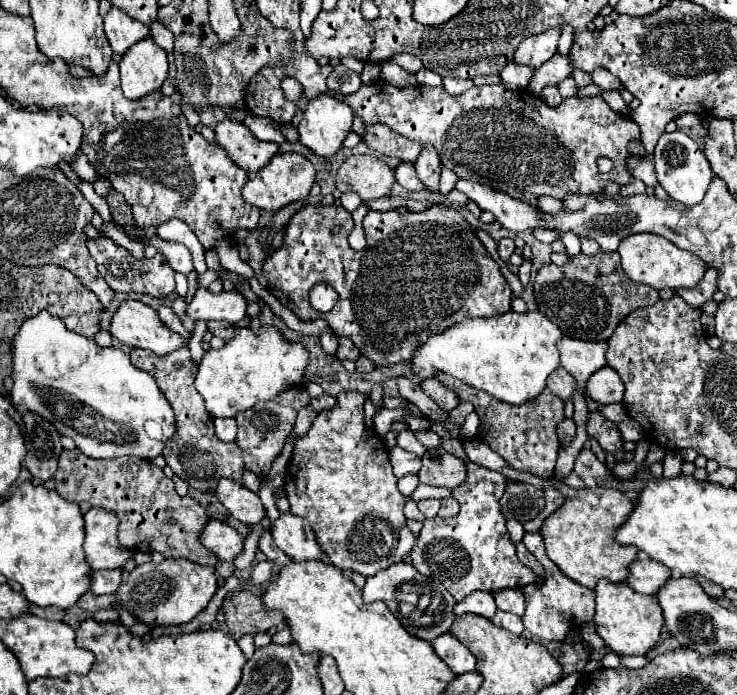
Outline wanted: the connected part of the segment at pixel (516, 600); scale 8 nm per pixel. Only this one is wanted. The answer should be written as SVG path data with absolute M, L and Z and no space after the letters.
M505 589L505 591L497 591L495 595L495 603L501 611L511 611L515 615L523 615L525 611L525 603L523 603L523 593L521 589Z

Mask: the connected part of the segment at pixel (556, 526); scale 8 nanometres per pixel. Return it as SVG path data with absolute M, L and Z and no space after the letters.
M593 487L579 489L575 497L565 499L565 503L551 513L539 533L543 537L547 557L573 581L593 589L599 579L621 583L627 577L627 567L635 561L637 551L633 545L619 545L615 541L615 529L627 519L633 509L633 501L625 499L619 489L613 487Z

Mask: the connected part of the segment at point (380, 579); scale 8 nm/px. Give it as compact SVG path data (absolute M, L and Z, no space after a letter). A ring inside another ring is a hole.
M395 563L389 569L381 569L379 573L365 579L365 587L361 589L363 601L373 603L373 601L381 599L397 616L399 610L398 603L395 601L395 591L401 583L409 583L409 581L415 581L415 583L421 581L421 573L415 571L415 567L411 563Z

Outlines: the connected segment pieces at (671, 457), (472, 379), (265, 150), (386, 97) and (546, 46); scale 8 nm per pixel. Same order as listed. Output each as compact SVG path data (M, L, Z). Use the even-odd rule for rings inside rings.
M667 453L667 457L663 459L663 476L675 477L681 473L681 455L677 453Z
M507 311L491 319L467 319L441 335L433 335L419 347L411 365L421 379L433 377L433 371L443 371L499 401L525 405L547 387L547 377L561 365L557 349L561 337L561 329L539 311Z
M223 119L215 129L217 145L221 145L229 157L245 171L257 173L279 151L273 141L259 141L243 123Z
M385 81L363 85L363 93L349 95L347 105L361 117L365 125L381 123L391 131L419 141L423 145L433 145L439 153L441 165L455 171L461 179L471 179L491 189L499 189L535 205L539 197L567 197L569 193L595 195L605 189L609 181L619 185L631 183L635 177L627 169L627 161L633 157L629 153L631 141L641 141L641 129L633 119L615 113L601 97L569 97L559 107L549 107L539 101L537 95L529 91L509 91L503 85L471 87L461 95L447 95L443 87L407 87L399 89ZM607 157L613 161L609 173L597 171L597 159Z
M549 29L541 35L528 37L516 49L514 61L534 68L541 67L545 61L549 61L555 55L557 41L559 41L557 29Z

